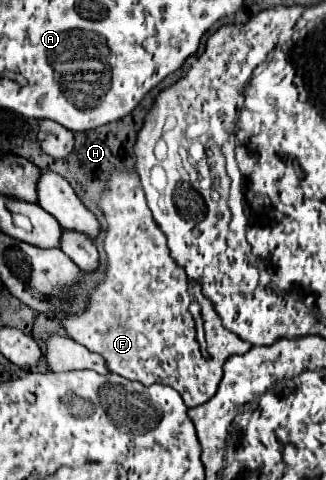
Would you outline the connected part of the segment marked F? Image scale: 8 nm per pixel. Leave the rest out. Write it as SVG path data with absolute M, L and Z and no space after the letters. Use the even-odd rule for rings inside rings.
M113 168L111 176L107 178L107 190L103 194L105 196L101 198L99 208L107 220L107 234L103 240L107 252L106 277L89 292L87 308L75 314L65 314L61 326L75 342L83 344L91 352L101 354L107 362L109 372L117 372L119 376L127 380L137 380L145 386L167 384L181 394L187 408L199 406L217 392L217 384L221 382L223 376L223 362L231 354L245 354L251 346L249 342L243 342L241 338L237 338L237 334L233 334L221 324L221 318L217 316L213 304L209 302L209 298L203 296L201 286L185 278L185 270L169 256L167 236L151 216L137 172ZM193 300L201 304L201 314L205 324L203 348L197 340L195 320L189 312L189 304Z

